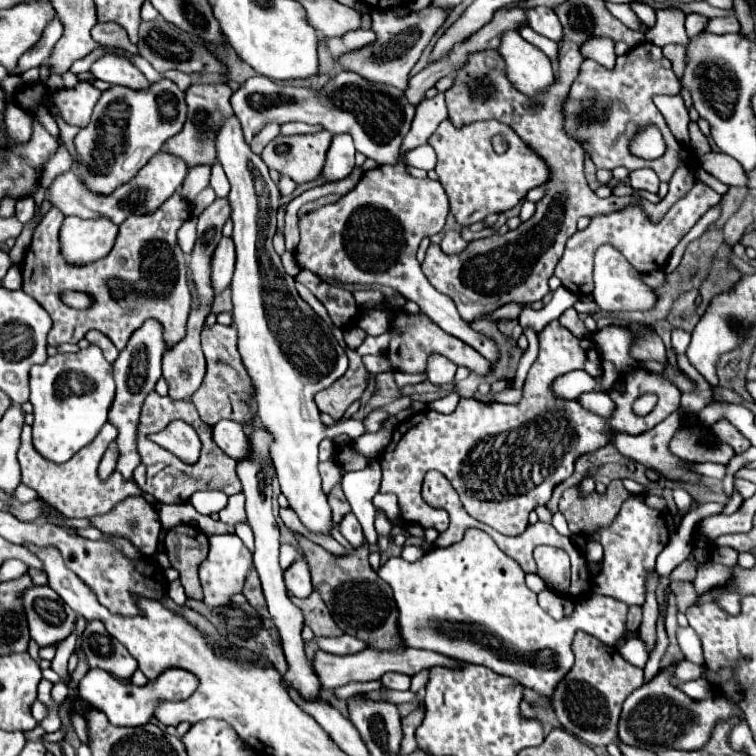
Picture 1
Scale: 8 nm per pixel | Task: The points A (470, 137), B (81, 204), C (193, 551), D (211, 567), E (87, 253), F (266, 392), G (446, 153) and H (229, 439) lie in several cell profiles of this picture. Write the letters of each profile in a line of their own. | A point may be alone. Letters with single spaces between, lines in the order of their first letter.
A G
B
C
D
E
F
H

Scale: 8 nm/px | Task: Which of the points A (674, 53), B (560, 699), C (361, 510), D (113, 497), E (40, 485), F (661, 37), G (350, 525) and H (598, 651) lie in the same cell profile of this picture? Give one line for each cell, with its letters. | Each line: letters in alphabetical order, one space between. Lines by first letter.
A
B H
C
D E
F
G

